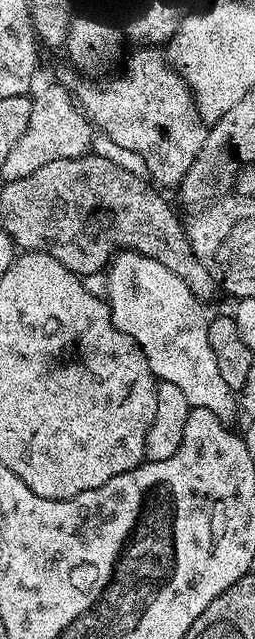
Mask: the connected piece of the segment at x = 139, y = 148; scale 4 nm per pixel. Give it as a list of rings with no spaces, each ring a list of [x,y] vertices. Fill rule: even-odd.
[[[141,45],[129,55],[125,72],[114,79],[92,83],[85,79],[75,87],[77,105],[104,138],[143,157],[148,178],[158,188],[180,188],[187,169],[195,165],[209,127],[199,117],[193,90],[180,71],[173,68],[166,52],[157,45]]]

